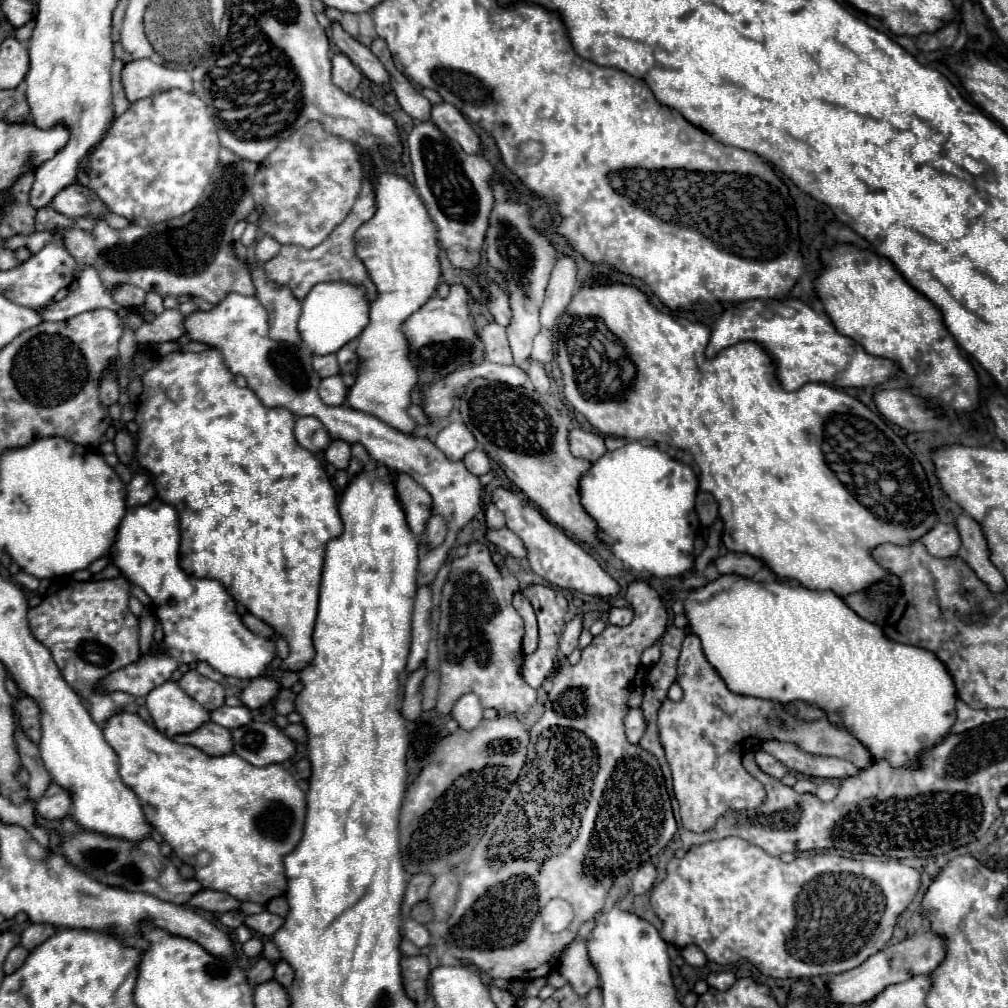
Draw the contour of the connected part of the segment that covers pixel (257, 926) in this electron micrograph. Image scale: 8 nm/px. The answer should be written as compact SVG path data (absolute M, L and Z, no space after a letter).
M264 910L264 912L260 912L260 914L248 916L244 924L246 924L248 928L252 928L254 932L258 932L260 936L272 938L272 934L284 924L284 918L282 918L282 916L276 916L276 914L272 914L272 912L268 912L268 910Z

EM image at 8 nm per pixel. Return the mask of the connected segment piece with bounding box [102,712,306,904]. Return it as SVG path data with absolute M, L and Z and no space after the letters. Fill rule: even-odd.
M116 712L104 722L104 738L118 754L120 778L126 786L138 792L148 822L164 836L174 854L194 866L196 880L210 890L226 892L236 900L266 904L286 892L286 876L282 858L296 848L302 838L306 816L306 794L296 784L294 776L282 764L268 764L256 768L236 754L208 756L194 746L178 744L166 734L144 722L138 714ZM206 850L210 862L206 866L196 864L196 854Z

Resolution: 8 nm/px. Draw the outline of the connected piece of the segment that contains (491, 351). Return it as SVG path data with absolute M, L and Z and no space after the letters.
M490 320L480 330L480 340L484 340L486 346L486 358L496 364L512 364L512 352L506 338L506 328Z

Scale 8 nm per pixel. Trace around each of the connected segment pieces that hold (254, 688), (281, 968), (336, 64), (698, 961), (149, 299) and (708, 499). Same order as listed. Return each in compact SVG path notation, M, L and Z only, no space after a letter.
M256 678L250 680L244 688L238 690L240 700L244 702L244 706L248 708L264 708L268 706L280 692L280 684L272 678Z
M280 960L280 962L276 964L276 974L274 974L274 978L276 978L284 988L288 988L288 986L292 984L292 980L294 980L294 970L292 970L292 966L290 966L288 962Z
M344 54L332 56L332 82L346 94L352 94L362 80L360 70Z
M686 946L682 950L682 956L690 966L704 966L706 964L706 956L704 956L704 952L700 952L698 946Z
M148 292L146 294L146 308L150 310L150 312L156 312L156 314L162 314L164 312L164 304L162 304L162 296L160 294L156 294L156 292Z
M704 490L698 492L696 512L698 512L700 522L704 526L708 526L708 524L712 524L716 520L716 516L718 516L718 504L716 504L716 500L714 500L714 496L710 492L704 492Z

